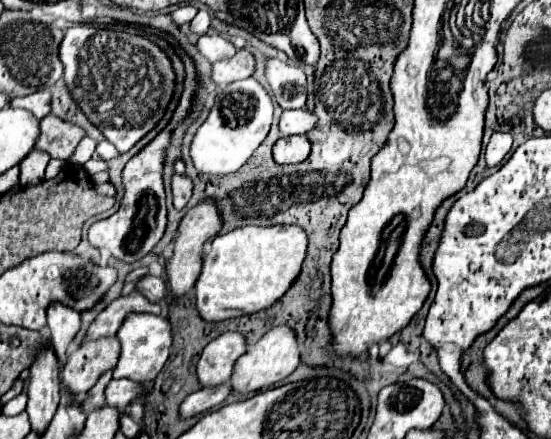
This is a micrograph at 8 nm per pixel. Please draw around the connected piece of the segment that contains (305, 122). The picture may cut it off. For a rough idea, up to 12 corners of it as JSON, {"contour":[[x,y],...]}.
{"contour":[[306,108],[280,116],[280,136],[306,134],[316,116]]}

